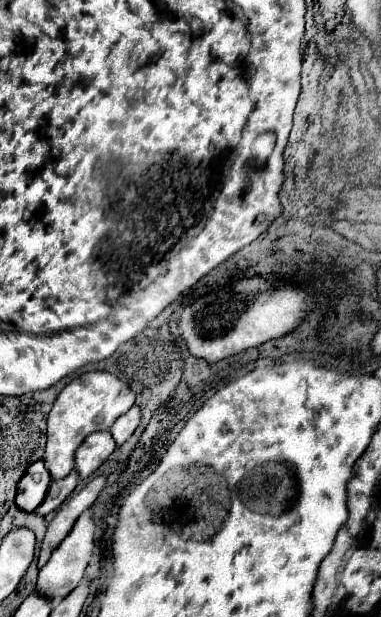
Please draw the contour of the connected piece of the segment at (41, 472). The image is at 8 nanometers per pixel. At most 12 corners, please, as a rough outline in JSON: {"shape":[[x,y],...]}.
{"shape":[[36,461],[20,479],[16,505],[36,511],[52,477]]}

